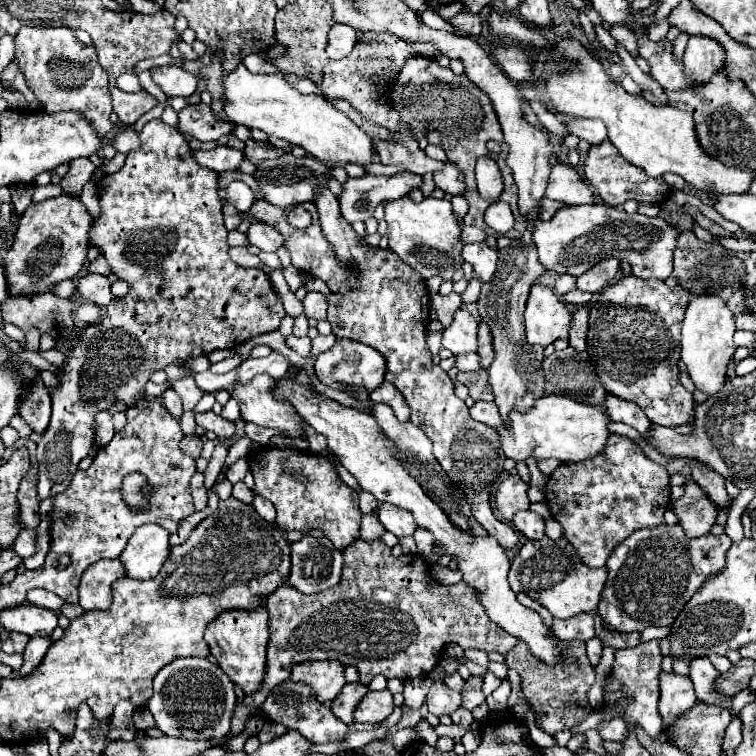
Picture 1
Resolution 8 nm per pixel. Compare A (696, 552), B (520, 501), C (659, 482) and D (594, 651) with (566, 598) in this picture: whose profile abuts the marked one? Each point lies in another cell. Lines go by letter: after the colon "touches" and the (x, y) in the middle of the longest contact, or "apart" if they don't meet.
A: touches (602, 589)
B: apart
C: touches (579, 556)
D: apart

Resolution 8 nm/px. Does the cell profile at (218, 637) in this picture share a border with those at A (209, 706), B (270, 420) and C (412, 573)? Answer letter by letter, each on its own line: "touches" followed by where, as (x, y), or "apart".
A: touches (226, 673)
B: apart
C: touches (266, 651)

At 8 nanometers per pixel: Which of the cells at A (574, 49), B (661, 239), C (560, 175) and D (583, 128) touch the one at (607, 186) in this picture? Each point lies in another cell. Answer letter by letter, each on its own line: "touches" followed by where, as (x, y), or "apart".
A: touches (629, 162)
B: touches (609, 204)
C: touches (590, 185)
D: touches (599, 143)

